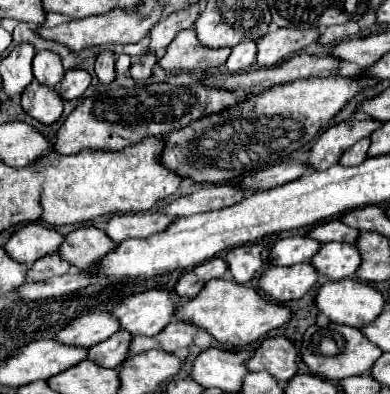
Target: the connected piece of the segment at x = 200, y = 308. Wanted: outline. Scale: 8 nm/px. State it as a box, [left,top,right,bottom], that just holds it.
[176,279,290,347]

